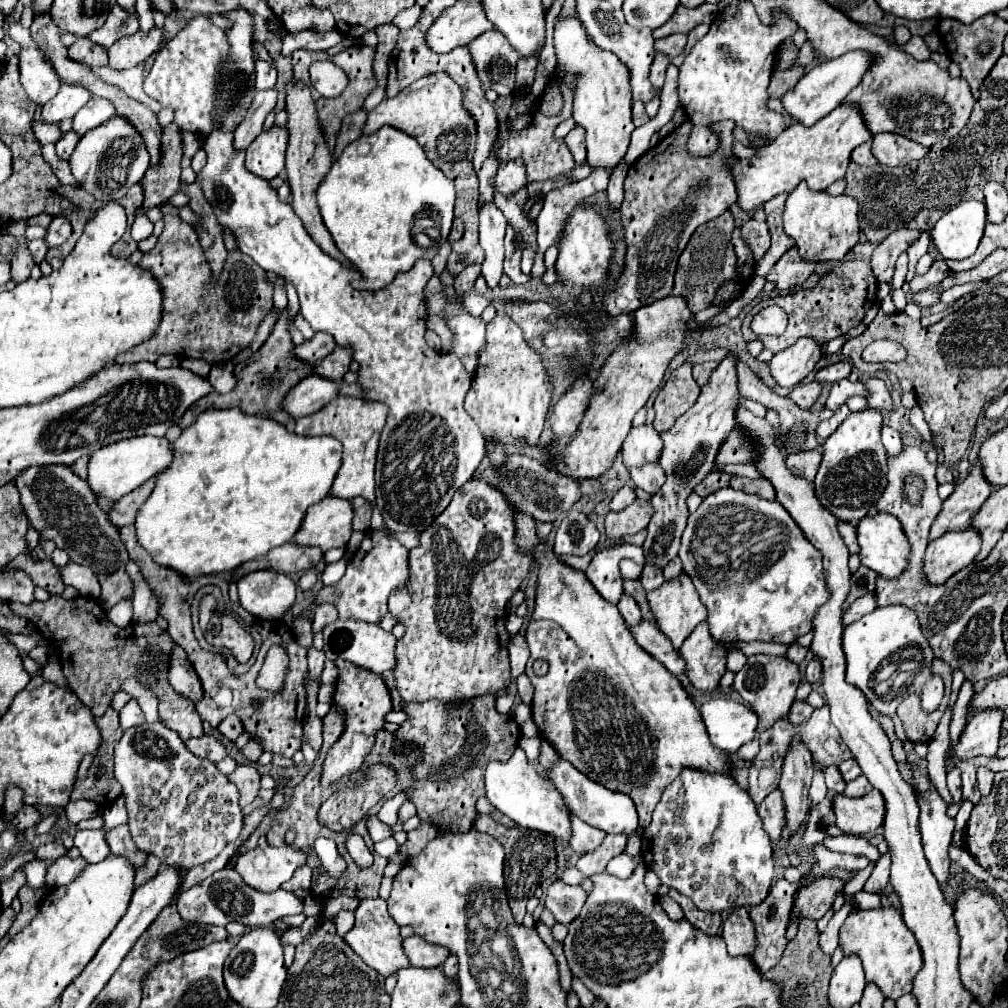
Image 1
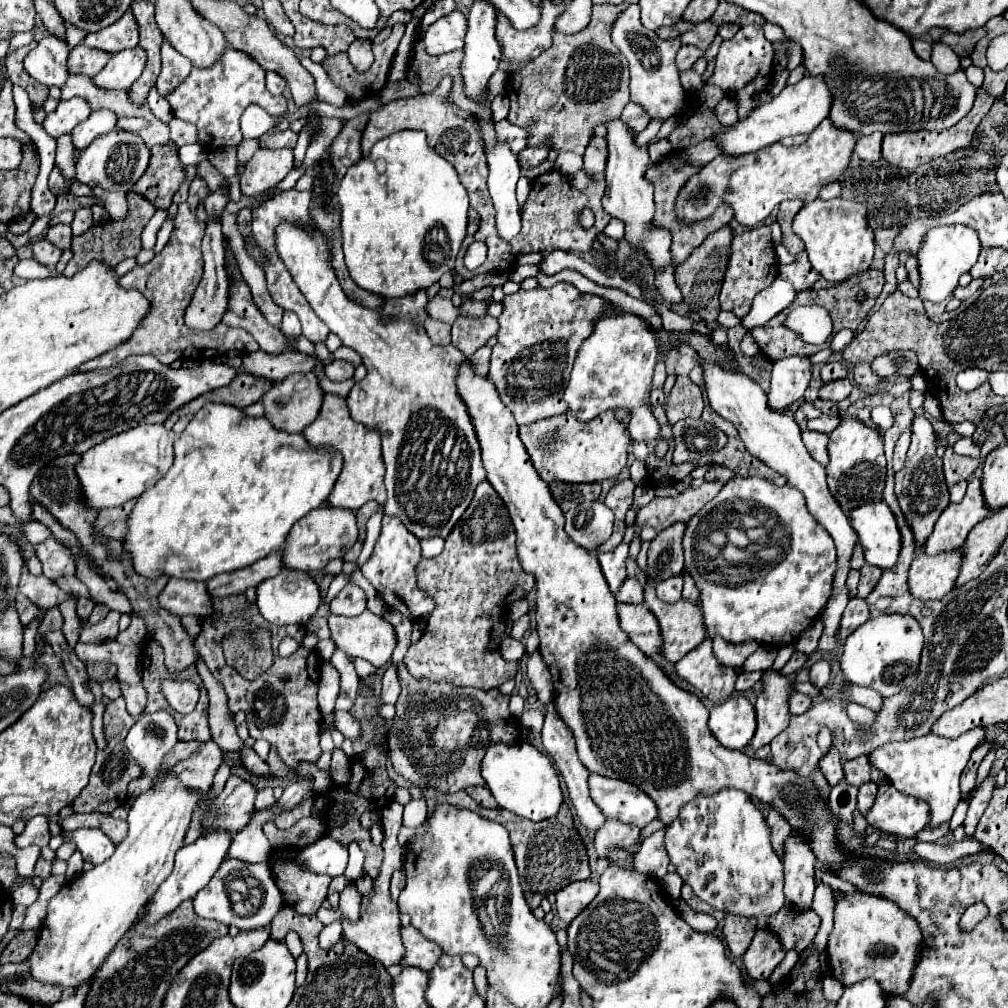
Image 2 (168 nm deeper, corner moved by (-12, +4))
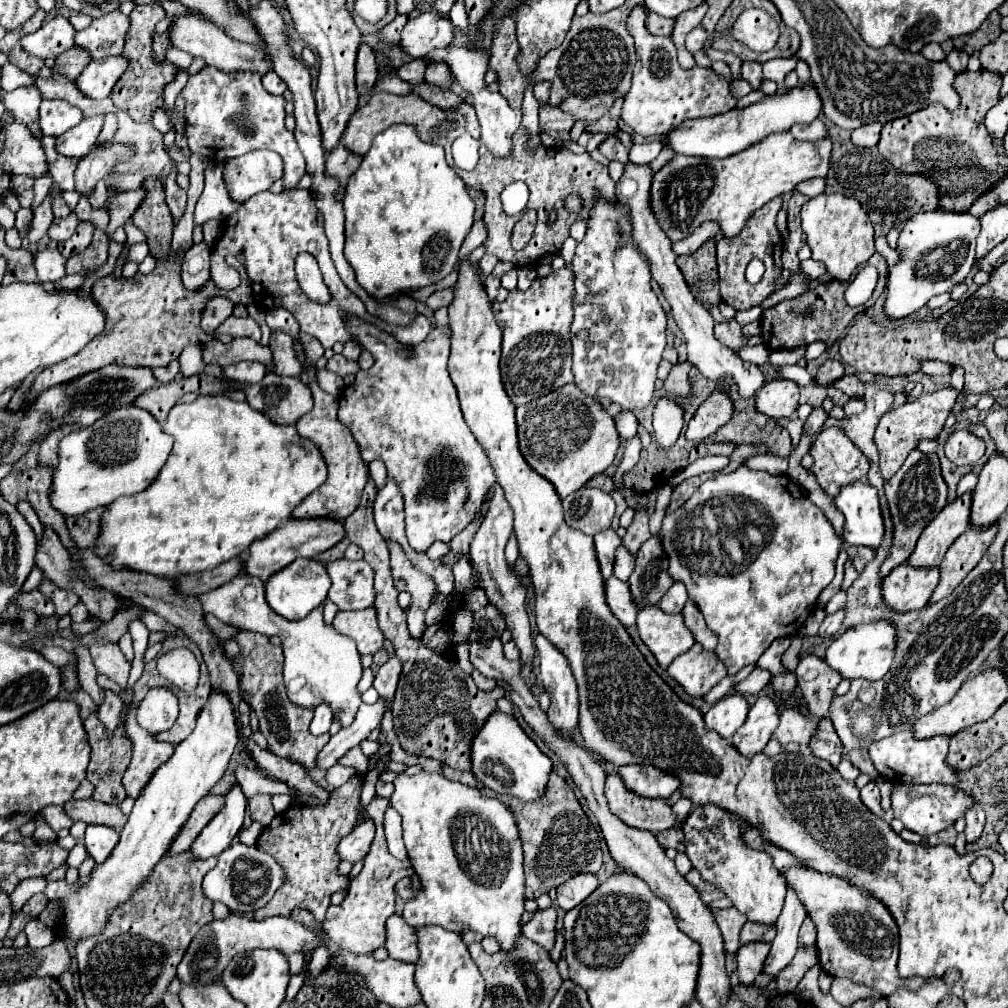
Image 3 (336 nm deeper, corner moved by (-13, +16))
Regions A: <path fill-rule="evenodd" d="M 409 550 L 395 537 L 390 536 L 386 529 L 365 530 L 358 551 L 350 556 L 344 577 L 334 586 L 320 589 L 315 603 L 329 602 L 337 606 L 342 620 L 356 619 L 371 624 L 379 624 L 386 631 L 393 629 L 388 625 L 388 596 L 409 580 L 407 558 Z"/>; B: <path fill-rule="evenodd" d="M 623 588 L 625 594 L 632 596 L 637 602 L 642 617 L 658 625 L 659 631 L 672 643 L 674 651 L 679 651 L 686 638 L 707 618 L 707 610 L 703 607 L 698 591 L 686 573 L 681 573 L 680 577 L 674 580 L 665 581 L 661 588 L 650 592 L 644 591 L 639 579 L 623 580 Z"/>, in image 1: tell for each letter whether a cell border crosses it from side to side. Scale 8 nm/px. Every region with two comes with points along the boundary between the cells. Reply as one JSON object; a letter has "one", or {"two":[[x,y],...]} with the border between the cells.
{"A":"one","B":{"two":[[646,592],[645,600],[655,621]]}}

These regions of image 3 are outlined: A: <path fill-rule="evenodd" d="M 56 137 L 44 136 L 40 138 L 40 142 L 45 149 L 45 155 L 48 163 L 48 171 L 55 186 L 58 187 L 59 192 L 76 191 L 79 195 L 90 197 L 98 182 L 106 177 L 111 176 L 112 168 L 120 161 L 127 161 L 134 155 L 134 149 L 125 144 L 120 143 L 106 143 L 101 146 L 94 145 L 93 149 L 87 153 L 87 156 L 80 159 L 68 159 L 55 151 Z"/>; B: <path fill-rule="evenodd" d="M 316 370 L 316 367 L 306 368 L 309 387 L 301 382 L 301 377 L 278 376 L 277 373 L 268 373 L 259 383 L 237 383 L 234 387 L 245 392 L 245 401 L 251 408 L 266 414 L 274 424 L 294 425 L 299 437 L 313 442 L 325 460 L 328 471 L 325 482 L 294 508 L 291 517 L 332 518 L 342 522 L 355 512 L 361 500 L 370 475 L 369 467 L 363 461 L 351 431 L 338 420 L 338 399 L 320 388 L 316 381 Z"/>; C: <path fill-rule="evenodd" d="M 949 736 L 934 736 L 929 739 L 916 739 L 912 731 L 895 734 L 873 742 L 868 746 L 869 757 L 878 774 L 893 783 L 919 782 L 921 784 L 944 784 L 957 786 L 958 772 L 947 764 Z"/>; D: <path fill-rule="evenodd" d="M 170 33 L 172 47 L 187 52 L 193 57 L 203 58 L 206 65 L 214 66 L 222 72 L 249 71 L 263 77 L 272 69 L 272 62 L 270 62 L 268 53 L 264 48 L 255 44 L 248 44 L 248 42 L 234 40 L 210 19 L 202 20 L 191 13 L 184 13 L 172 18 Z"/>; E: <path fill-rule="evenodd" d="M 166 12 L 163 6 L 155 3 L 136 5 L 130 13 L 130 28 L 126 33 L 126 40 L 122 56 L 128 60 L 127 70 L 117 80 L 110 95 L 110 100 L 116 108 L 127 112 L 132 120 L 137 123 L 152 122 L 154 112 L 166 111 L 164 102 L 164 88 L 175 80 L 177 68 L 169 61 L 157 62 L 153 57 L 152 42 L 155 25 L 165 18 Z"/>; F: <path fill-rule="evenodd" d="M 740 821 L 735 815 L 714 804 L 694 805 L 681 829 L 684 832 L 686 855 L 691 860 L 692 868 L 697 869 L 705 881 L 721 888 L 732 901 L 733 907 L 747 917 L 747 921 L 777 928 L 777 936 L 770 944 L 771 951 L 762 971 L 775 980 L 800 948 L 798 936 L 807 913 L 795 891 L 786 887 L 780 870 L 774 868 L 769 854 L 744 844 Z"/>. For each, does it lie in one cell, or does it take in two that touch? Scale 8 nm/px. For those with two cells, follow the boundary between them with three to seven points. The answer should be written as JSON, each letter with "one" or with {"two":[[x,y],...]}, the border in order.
{"A":{"two":[[78,159],[73,174],[74,190]]},"B":{"two":[[309,386],[313,400],[312,408],[301,415],[294,422],[294,425]]},"C":"one","D":"one","E":"one","F":{"two":[[787,888],[782,909],[774,923],[775,925]]}}

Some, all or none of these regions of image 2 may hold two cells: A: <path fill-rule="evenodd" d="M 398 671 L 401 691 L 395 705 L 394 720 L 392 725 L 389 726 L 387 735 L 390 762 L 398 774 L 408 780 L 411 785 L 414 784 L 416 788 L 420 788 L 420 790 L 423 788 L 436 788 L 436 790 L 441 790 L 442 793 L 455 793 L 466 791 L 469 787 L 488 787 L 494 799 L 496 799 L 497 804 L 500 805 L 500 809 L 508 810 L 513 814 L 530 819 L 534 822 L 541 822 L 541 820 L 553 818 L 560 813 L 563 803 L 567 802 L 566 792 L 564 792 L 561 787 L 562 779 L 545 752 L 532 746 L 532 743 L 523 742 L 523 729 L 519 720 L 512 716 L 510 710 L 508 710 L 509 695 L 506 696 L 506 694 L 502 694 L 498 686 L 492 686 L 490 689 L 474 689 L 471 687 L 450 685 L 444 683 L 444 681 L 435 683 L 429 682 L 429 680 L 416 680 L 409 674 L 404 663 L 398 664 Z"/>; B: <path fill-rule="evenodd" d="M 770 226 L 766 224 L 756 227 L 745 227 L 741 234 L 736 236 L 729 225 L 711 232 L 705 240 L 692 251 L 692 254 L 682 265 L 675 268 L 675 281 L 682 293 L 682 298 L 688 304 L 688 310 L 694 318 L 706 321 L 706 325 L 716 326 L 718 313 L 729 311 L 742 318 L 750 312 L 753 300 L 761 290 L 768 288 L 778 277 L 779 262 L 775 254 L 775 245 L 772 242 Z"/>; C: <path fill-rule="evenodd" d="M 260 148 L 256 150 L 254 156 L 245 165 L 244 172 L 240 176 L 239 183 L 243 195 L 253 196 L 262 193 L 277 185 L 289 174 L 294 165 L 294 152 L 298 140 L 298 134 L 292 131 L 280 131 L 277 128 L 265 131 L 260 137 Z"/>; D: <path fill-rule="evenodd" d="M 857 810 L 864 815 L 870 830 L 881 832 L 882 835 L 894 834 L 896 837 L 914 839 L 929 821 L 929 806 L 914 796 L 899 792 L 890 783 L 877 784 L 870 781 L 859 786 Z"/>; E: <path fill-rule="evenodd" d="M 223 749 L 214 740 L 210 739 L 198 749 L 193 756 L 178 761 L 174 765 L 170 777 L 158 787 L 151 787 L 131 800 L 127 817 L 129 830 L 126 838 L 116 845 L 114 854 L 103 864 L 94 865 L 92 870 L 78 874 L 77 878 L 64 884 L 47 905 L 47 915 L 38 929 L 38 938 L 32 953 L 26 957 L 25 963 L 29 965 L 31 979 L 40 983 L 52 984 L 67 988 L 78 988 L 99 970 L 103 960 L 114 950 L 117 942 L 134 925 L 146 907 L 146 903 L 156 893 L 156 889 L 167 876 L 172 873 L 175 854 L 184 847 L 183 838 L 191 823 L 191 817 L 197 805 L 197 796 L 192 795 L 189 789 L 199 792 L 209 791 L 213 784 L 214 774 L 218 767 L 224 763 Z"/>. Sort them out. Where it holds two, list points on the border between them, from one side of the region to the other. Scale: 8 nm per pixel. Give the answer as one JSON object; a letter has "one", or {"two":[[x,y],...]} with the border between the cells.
{"A":{"two":[[522,741],[515,745],[493,743],[486,750],[480,763],[481,777],[485,786]]},"B":{"two":[[734,235],[731,239],[729,259],[718,292],[718,305],[721,309]]},"C":{"two":[[260,146],[271,148],[287,146],[291,149]]},"D":{"two":[[879,784],[873,804],[864,815]]},"E":"one"}

